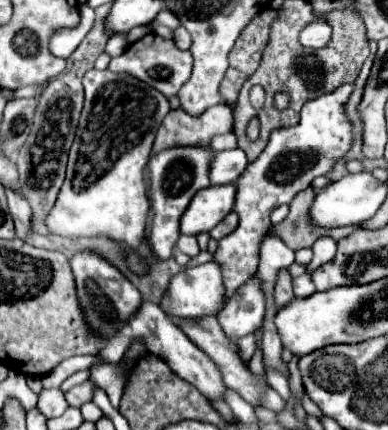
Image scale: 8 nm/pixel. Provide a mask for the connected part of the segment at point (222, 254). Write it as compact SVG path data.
M345 83L345 85L337 87L335 91L331 91L327 95L321 95L317 99L307 101L303 105L303 109L301 109L301 121L297 125L293 125L293 127L283 127L283 129L273 131L265 151L253 163L249 163L247 171L243 171L243 175L237 179L235 211L239 213L239 227L231 235L227 235L227 237L223 237L219 241L219 247L217 247L215 257L213 257L221 265L221 269L223 269L223 277L225 277L225 285L227 285L227 295L233 295L243 283L247 283L255 275L255 267L259 265L261 241L267 235L267 231L271 229L271 221L269 221L271 211L275 207L283 205L283 203L291 203L293 197L299 191L307 189L315 177L327 175L333 169L333 165L337 161L343 161L345 155L349 153L349 149L353 145L353 121L347 117L345 105L347 105L351 93L353 93L353 83Z

